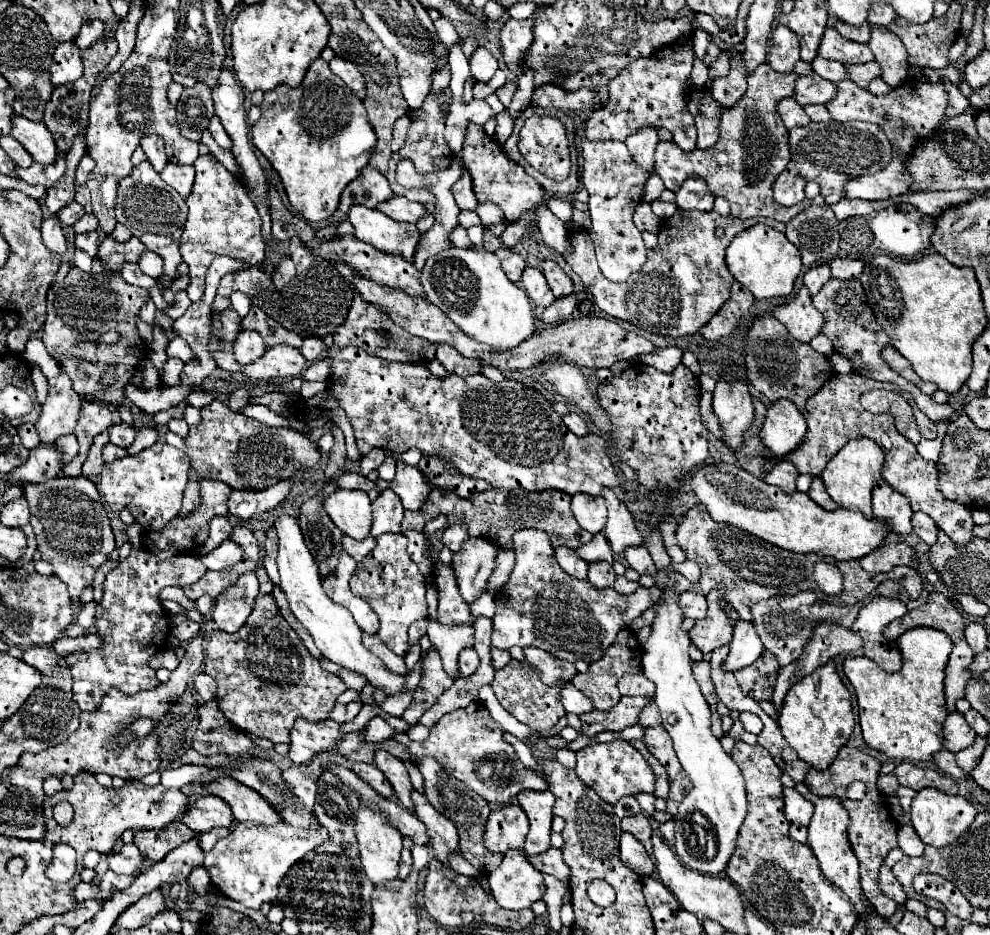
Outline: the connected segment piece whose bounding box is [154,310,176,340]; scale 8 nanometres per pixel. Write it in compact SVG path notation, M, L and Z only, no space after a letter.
M156 310L156 320L154 320L154 324L158 324L164 332L166 332L166 336L168 336L168 340L174 340L176 338L176 334L174 334L174 330L172 330L172 318L164 312L164 310Z

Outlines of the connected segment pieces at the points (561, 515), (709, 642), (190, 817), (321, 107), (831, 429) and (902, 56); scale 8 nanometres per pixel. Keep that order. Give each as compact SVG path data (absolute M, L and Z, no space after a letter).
M436 488L428 500L432 502L432 512L424 506L416 512L408 512L404 514L402 520L402 532L406 530L418 530L422 532L424 524L430 518L436 518L438 514L446 514L448 516L448 524L466 524L468 526L468 534L470 536L480 536L488 542L496 542L496 546L500 548L512 548L512 534L524 528L538 528L544 530L550 536L552 546L568 546L568 548L580 548L584 546L592 534L584 532L570 510L570 496L560 492L560 490L544 490L544 492L526 492L526 490L496 490L496 488L488 488L484 492L476 492L472 494L470 500L464 500L460 496L456 496L452 490L440 490Z
M714 588L708 592L706 600L708 600L708 616L704 620L698 620L690 630L692 644L702 654L710 654L712 650L730 644L732 640L732 626L728 622L726 612L720 608L720 600L724 600L724 592Z
M200 796L190 804L190 808L180 816L180 822L186 824L190 830L202 834L210 832L216 826L230 826L234 822L230 808L216 796Z
M318 58L298 88L278 86L266 92L260 110L262 116L252 126L252 142L278 172L290 206L312 224L328 220L338 208L342 190L360 176L376 146L362 100L332 74L326 60Z
M844 374L844 376L832 376L822 390L818 390L808 402L806 402L806 424L808 424L808 432L804 442L792 450L792 454L788 454L788 462L792 462L800 474L814 474L820 476L824 470L824 464L836 456L836 452L846 446L848 440L852 438L870 438L874 440L882 452L884 452L884 466L882 466L882 478L900 494L904 494L910 500L912 510L922 510L926 512L940 530L944 530L956 544L966 544L972 538L972 516L970 510L958 502L952 502L948 498L942 496L942 492L938 490L938 472L936 472L936 464L930 460L924 460L918 452L916 446L906 440L894 426L894 418L892 416L876 416L866 412L860 406L860 396L868 390L874 388L890 388L890 390L898 390L896 384L888 384L888 382L876 382L870 380L866 376L860 374Z
M872 26L872 38L868 46L882 68L880 78L890 88L902 86L908 78L908 56L902 40L884 26Z

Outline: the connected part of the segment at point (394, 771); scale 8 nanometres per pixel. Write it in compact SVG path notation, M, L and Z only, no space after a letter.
M378 750L376 756L374 756L374 764L376 764L376 768L380 768L380 770L386 774L386 778L388 778L388 782L392 784L394 794L396 794L396 798L400 800L400 804L402 804L406 810L414 812L414 804L412 804L412 798L410 798L410 794L412 794L414 788L412 788L412 782L410 782L410 778L408 778L408 772L406 772L404 762L400 762L398 758L390 756L390 754L384 752L384 750Z

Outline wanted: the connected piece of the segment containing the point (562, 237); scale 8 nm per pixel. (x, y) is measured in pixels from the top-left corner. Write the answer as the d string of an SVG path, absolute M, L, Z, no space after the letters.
M546 206L536 208L536 224L542 234L542 240L550 248L554 248L560 254L572 252L572 246L568 244L568 230L566 230L564 222L560 222Z

